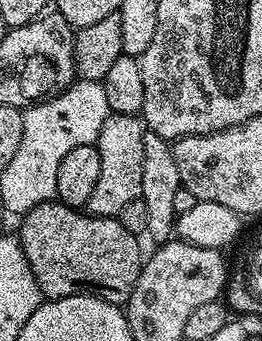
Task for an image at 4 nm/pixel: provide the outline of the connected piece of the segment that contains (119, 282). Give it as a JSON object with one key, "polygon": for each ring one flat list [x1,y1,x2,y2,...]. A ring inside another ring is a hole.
{"polygon":[[52,200,45,204,37,204,37,208,33,208,28,214,22,215,17,231,17,237,21,248,25,252,25,260,29,260,29,268,33,272,33,276,39,285,39,293,44,299,64,298,65,296,73,296,74,294,92,294,106,302,112,302,114,306,122,307,129,300,129,296,133,296,133,288,137,284,137,276,143,271,145,261,144,255,139,255,140,239,136,235,129,233,124,226,119,223,118,218,96,218,87,212,80,212,76,207,64,206,58,200]]}

